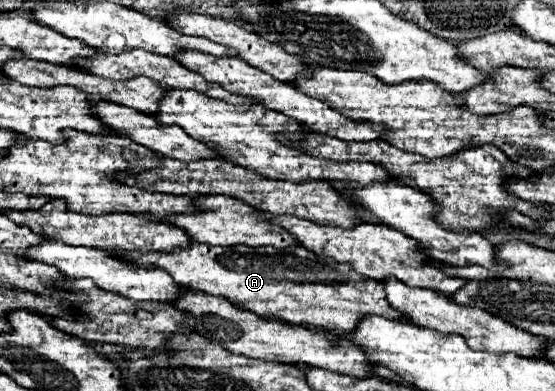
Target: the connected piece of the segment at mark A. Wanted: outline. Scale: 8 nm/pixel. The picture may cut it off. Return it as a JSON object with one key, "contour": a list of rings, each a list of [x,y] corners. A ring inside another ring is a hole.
{"contour":[[[193,244],[189,250],[175,250],[175,254],[121,254],[135,264],[153,264],[165,268],[177,284],[189,290],[199,290],[213,296],[229,298],[235,304],[247,306],[251,312],[285,322],[307,324],[325,330],[353,332],[367,316],[383,316],[387,320],[409,320],[399,310],[391,308],[385,298],[383,284],[357,274],[351,264],[339,264],[333,258],[313,254],[303,246],[277,250],[273,246],[207,246]]]}

